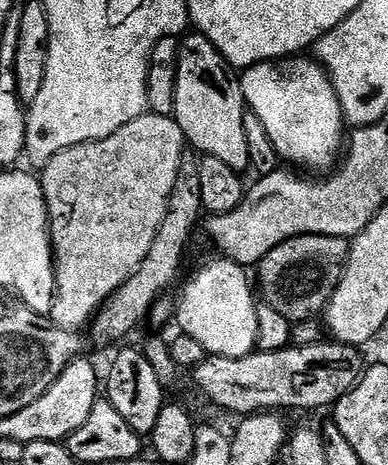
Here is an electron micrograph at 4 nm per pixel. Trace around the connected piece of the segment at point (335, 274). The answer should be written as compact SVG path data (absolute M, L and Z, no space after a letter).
M320 234L297 236L285 240L285 244L277 244L277 248L273 248L273 252L269 252L269 256L265 256L265 260L261 260L257 267L257 273L259 273L257 286L261 291L262 301L266 305L277 308L277 312L281 312L281 316L285 316L287 321L292 324L303 322L307 318L318 319L326 311L333 292L341 280L343 269L347 263L348 249L348 239L337 236L321 236Z

